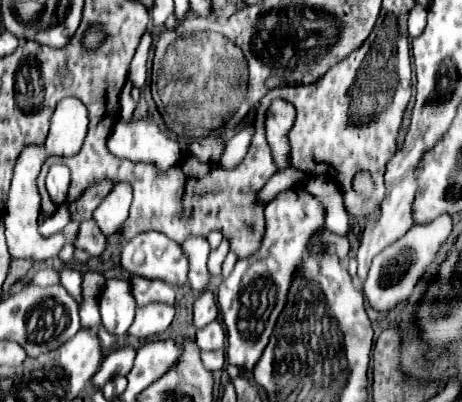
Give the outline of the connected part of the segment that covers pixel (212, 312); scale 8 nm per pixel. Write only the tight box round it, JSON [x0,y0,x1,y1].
[194,290,218,328]

